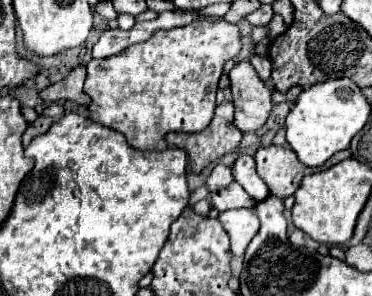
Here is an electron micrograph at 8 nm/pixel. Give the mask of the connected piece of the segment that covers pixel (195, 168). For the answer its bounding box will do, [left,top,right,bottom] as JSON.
[166,102,242,174]

